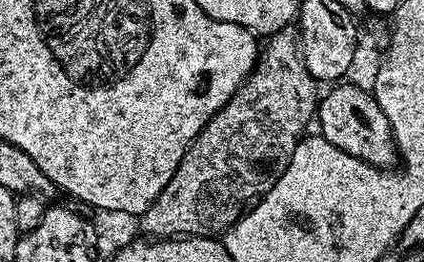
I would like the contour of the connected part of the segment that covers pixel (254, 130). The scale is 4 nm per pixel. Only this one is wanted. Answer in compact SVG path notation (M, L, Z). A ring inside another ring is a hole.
M289 25L280 28L275 34L269 35L261 47L258 62L255 64L253 72L243 80L240 88L232 96L232 100L228 100L228 104L224 104L224 108L217 110L208 120L208 124L204 124L204 128L196 136L196 140L192 140L188 152L184 152L184 156L180 160L180 164L176 168L172 180L168 180L168 184L164 184L164 192L160 192L160 196L156 196L153 204L140 215L142 230L146 233L143 235L149 236L154 240L164 238L218 238L225 234L226 231L232 229L249 210L256 208L256 204L260 204L260 200L274 187L276 180L280 180L280 176L288 168L288 160L292 160L292 152L296 152L298 143L307 137L308 130L306 130L306 125L309 122L311 125L315 121L319 101L320 83L312 77L304 64L302 51L298 44L297 29L293 25Z

